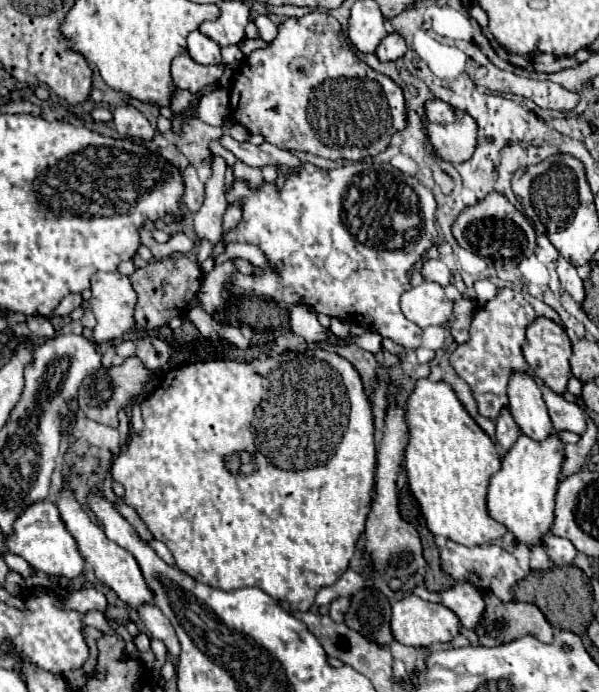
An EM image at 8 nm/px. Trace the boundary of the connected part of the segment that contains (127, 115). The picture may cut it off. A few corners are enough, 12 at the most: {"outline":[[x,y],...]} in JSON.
{"outline":[[134,107],[114,111],[120,137],[150,141],[156,129]]}

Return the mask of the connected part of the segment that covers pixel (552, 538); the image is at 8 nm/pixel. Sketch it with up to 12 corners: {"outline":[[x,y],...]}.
{"outline":[[552,533],[544,547],[556,567],[568,567],[578,553],[568,539]]}

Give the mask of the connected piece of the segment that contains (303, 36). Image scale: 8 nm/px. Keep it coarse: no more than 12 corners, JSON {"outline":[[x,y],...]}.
{"outline":[[322,11],[242,61],[230,119],[280,149],[374,157],[404,95]]}

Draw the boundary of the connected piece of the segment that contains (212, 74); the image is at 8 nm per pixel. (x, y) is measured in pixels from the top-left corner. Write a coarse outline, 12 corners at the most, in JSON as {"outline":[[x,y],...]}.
{"outline":[[188,53],[172,63],[178,89],[220,87],[224,67],[198,65]]}

